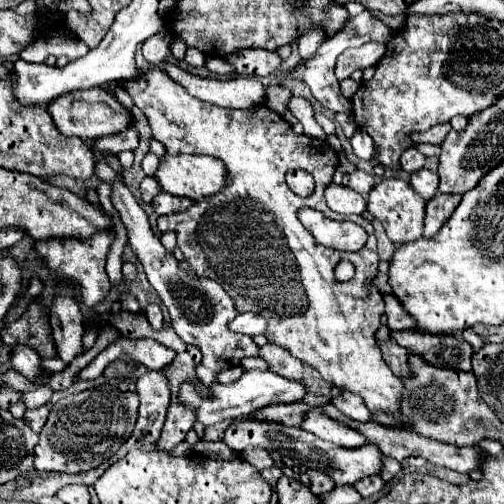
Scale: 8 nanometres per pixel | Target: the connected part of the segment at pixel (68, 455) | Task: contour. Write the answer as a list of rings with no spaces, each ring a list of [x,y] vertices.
[[[113,383],[67,395],[51,405],[51,415],[35,447],[35,469],[81,473],[99,467],[129,439],[137,423],[139,397],[135,391],[121,391]]]

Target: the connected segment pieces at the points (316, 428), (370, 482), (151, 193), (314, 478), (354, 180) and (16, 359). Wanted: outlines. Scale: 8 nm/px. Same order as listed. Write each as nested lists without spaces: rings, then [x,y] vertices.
[[[313,409],[307,417],[305,417],[305,423],[301,425],[303,429],[311,431],[313,435],[317,435],[319,439],[323,441],[331,441],[339,447],[361,447],[367,443],[367,439],[357,433],[355,429],[349,429],[341,423],[335,423],[331,421],[327,415],[321,413],[321,409]]]
[[[369,475],[367,479],[357,481],[353,487],[357,489],[357,493],[359,493],[361,497],[369,497],[369,495],[377,493],[377,491],[383,487],[383,479],[381,479],[379,475]]]
[[[145,177],[145,179],[143,179],[143,183],[141,183],[141,197],[143,197],[145,203],[151,203],[153,197],[155,197],[159,191],[161,191],[161,187],[159,187],[159,183],[157,183],[155,177]]]
[[[307,471],[307,475],[311,477],[311,491],[315,495],[329,493],[335,487],[335,483],[333,483],[333,479],[329,479],[329,475],[323,475],[319,471]]]
[[[355,169],[353,173],[349,173],[349,187],[351,187],[355,193],[363,195],[363,197],[369,195],[369,191],[373,189],[373,185],[375,185],[375,179],[373,179],[369,173],[365,173],[365,171],[361,171],[361,169]]]
[[[15,345],[13,347],[13,363],[11,367],[15,371],[19,371],[21,375],[25,375],[27,379],[35,379],[39,375],[49,375],[49,371],[43,371],[39,367],[39,355],[31,349],[31,347],[25,347],[25,345]]]

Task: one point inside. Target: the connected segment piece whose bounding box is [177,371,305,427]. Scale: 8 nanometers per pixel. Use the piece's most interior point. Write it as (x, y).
(254, 390)

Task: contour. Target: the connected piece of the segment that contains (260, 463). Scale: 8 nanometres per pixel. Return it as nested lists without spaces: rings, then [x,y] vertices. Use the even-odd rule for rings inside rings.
[[[256,448],[252,451],[242,453],[242,458],[257,467],[259,471],[273,467],[274,461],[265,449]]]

